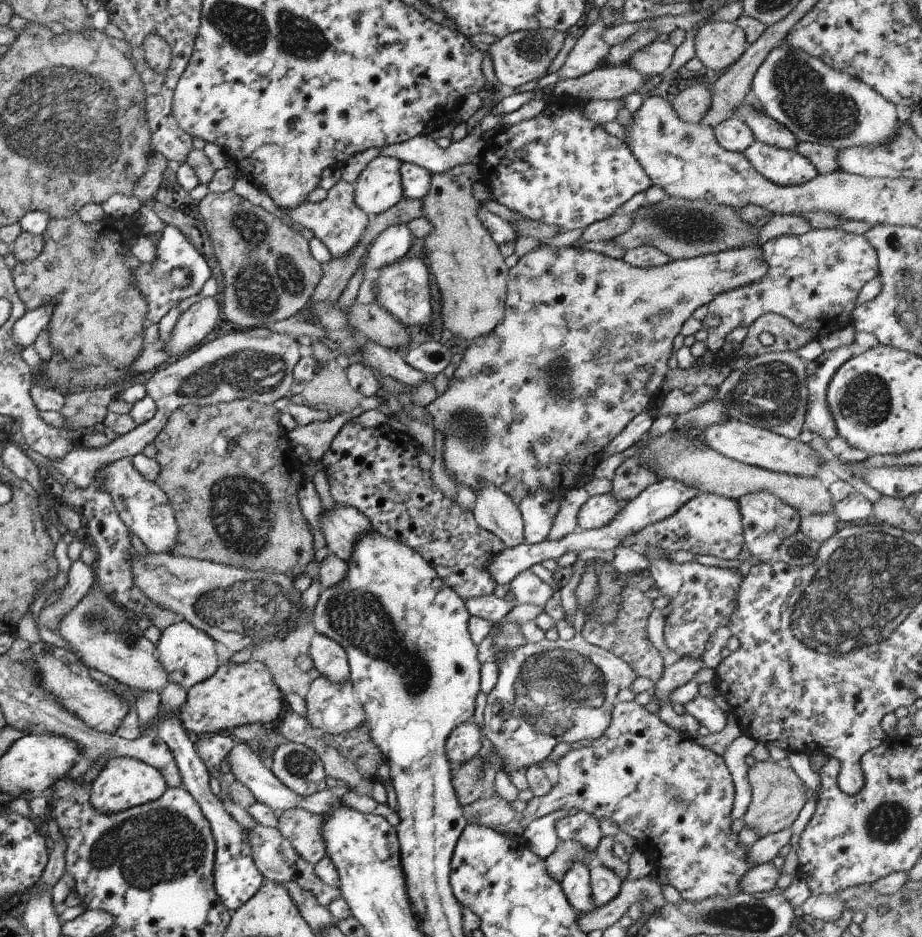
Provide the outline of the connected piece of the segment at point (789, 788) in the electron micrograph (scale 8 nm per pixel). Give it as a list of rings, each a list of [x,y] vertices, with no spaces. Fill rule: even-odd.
[[[771,759],[756,761],[754,766],[748,768],[748,777],[751,787],[751,802],[744,814],[746,826],[758,830],[760,838],[792,827],[800,811],[804,808],[810,792],[800,776],[790,766],[781,766]]]

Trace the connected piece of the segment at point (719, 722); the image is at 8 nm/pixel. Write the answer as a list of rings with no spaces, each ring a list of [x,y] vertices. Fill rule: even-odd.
[[[698,696],[692,702],[684,705],[688,715],[696,718],[701,726],[710,730],[710,734],[719,733],[726,727],[727,714],[719,699],[704,698]]]

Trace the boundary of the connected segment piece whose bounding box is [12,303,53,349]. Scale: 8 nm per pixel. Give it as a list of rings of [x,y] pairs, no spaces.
[[[45,303],[36,310],[27,311],[14,326],[12,338],[18,346],[26,349],[38,338],[41,331],[49,327],[53,316],[53,304]]]

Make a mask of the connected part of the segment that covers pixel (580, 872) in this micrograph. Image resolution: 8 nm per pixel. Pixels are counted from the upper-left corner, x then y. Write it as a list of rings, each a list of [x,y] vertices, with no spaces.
[[[574,862],[564,874],[561,886],[569,904],[577,911],[586,914],[595,910],[590,888],[590,868],[582,862]]]

